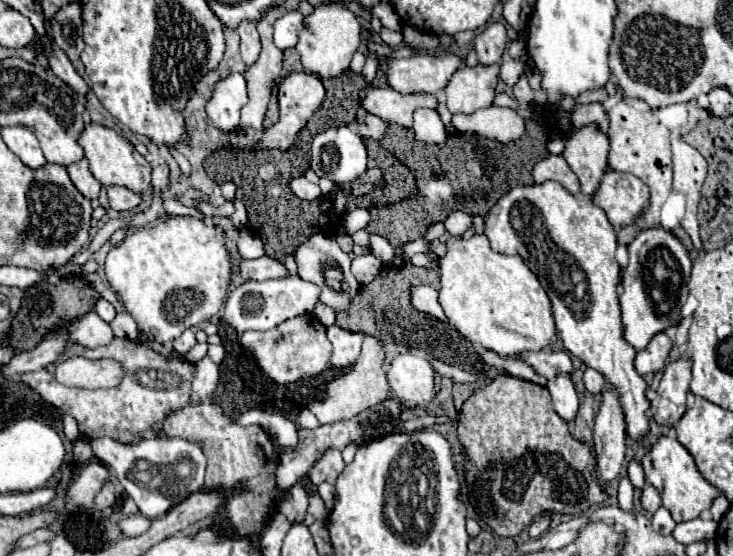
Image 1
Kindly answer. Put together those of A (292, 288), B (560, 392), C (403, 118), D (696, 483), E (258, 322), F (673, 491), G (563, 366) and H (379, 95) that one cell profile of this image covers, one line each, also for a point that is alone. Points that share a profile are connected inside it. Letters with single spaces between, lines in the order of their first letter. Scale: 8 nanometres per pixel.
A E
B
C H
D F
G

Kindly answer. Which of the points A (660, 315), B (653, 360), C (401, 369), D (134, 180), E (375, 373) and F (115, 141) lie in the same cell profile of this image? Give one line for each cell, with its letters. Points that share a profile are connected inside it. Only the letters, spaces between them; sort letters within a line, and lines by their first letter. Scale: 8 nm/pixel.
A
B
C
D F
E

